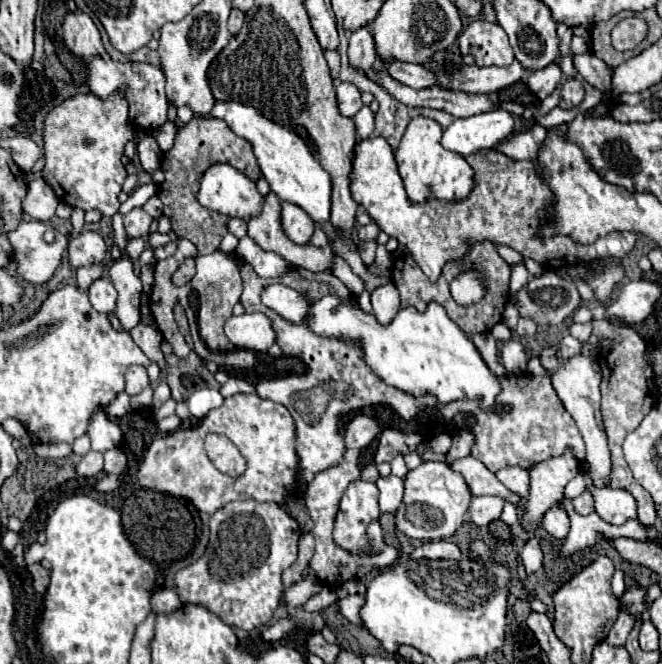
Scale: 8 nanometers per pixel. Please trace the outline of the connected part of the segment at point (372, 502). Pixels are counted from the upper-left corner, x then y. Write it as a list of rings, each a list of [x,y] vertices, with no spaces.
[[[354,480],[350,482],[348,490],[344,492],[342,500],[340,500],[340,510],[336,514],[336,522],[334,522],[334,542],[350,552],[360,550],[366,544],[366,528],[372,520],[380,518],[380,510],[378,510],[378,488],[372,482],[364,482],[364,480]]]

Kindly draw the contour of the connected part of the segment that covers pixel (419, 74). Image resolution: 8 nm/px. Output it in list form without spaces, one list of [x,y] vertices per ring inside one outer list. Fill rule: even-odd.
[[[394,60],[394,62],[384,62],[384,68],[394,80],[398,80],[398,82],[410,86],[410,88],[420,90],[420,88],[434,86],[434,74],[420,64]]]

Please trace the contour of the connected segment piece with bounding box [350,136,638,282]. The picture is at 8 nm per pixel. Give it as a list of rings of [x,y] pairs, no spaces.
[[[372,136],[354,146],[350,172],[352,198],[366,208],[380,230],[408,248],[414,262],[432,282],[440,276],[442,266],[448,260],[458,260],[464,256],[466,244],[474,240],[506,244],[522,256],[536,260],[544,270],[560,270],[594,258],[622,258],[638,240],[636,232],[610,232],[608,236],[598,238],[592,246],[574,244],[568,236],[544,240],[538,236],[538,228],[546,220],[546,206],[552,202],[552,192],[542,182],[536,162],[512,160],[496,150],[480,150],[465,159],[474,169],[474,188],[468,198],[410,204],[390,144],[382,136]]]

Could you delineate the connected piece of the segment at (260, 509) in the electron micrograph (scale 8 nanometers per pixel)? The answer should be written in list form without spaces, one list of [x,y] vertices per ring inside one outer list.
[[[230,502],[210,516],[210,542],[202,558],[176,572],[174,584],[184,604],[204,606],[224,624],[252,630],[270,622],[280,604],[280,574],[296,560],[300,528],[278,504]]]

